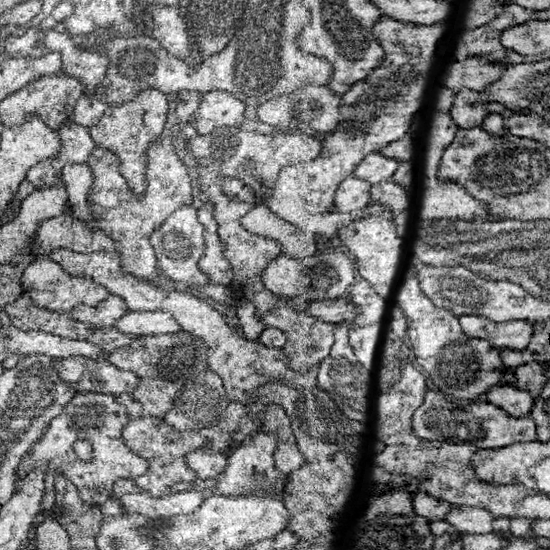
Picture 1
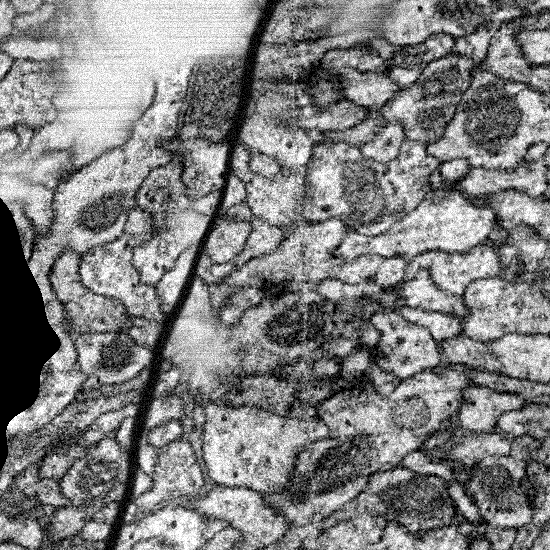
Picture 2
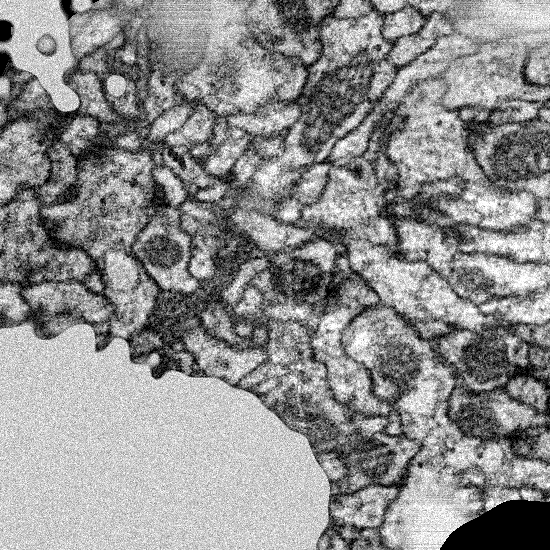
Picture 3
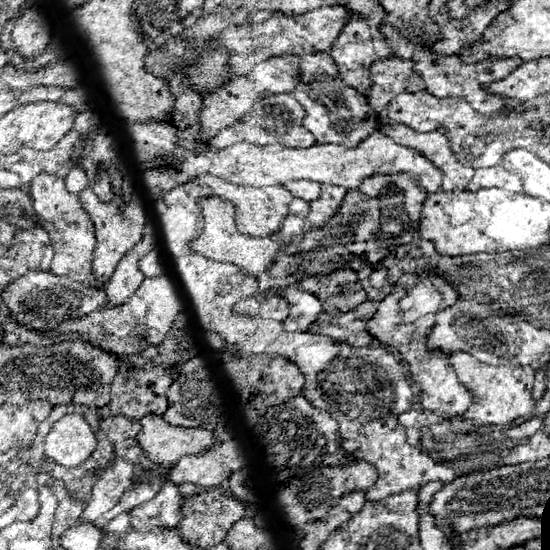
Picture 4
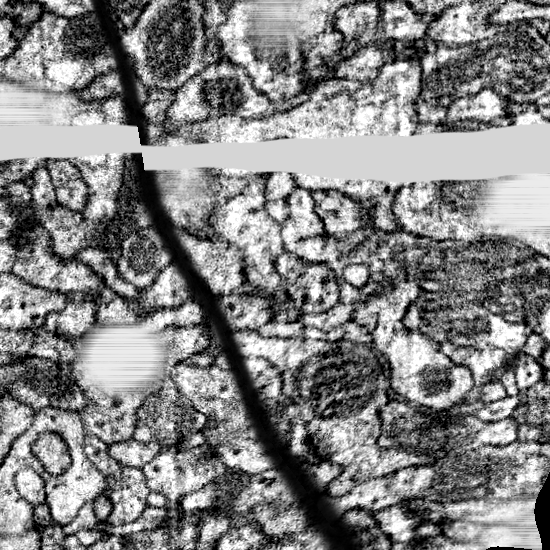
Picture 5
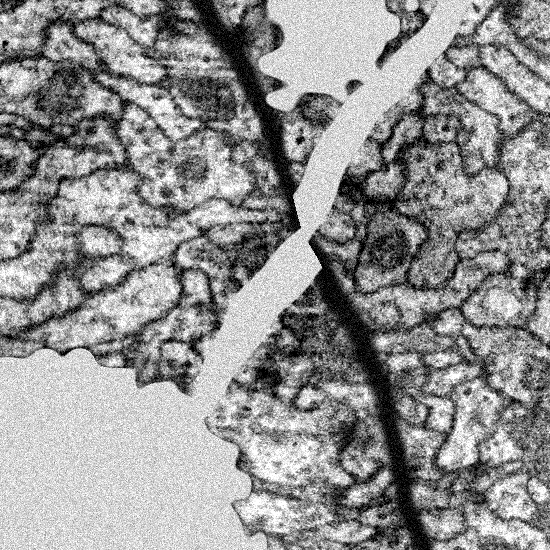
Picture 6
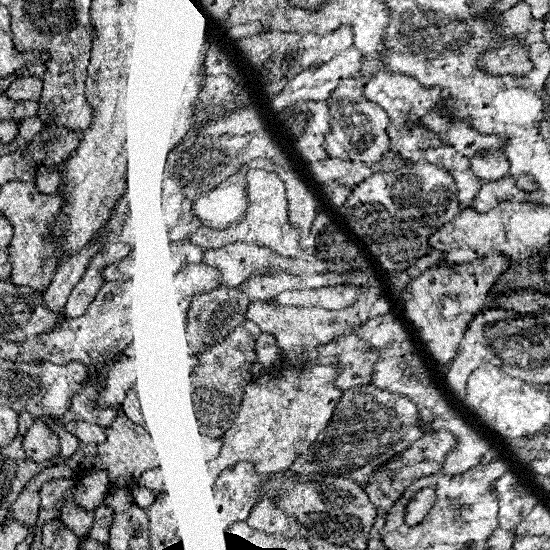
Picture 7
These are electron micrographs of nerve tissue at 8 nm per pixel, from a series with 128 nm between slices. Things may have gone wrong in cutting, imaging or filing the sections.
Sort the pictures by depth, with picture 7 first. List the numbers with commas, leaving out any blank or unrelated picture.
7, 4, 5, 1, 3, 6, 2

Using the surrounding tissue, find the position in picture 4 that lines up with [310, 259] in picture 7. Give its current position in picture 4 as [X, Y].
[266, 275]

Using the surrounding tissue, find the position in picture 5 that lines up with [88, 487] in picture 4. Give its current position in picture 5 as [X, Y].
[72, 496]

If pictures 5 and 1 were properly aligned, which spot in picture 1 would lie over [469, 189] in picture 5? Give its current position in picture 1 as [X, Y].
[510, 171]

